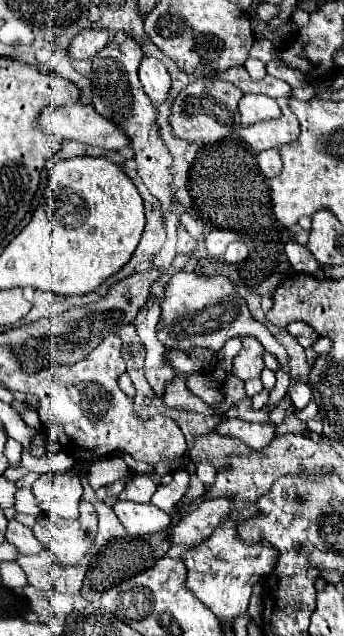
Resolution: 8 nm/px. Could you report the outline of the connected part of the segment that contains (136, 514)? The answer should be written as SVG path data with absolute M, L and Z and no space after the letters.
M117 501L113 509L129 535L151 535L167 529L171 523L171 515L151 503L141 505L131 501Z

